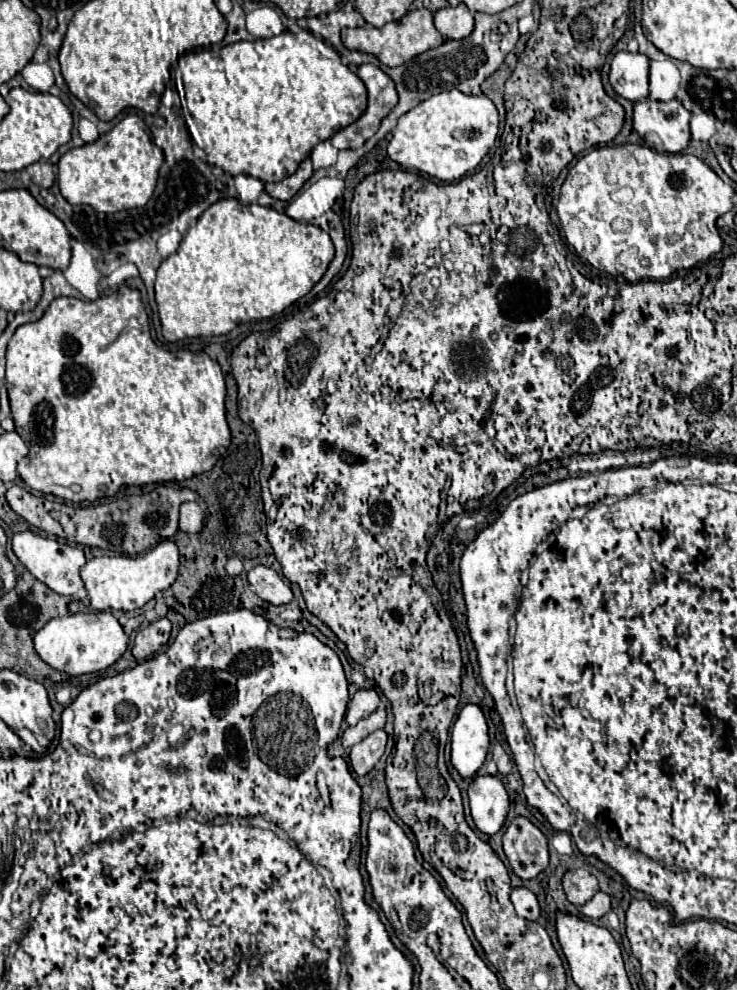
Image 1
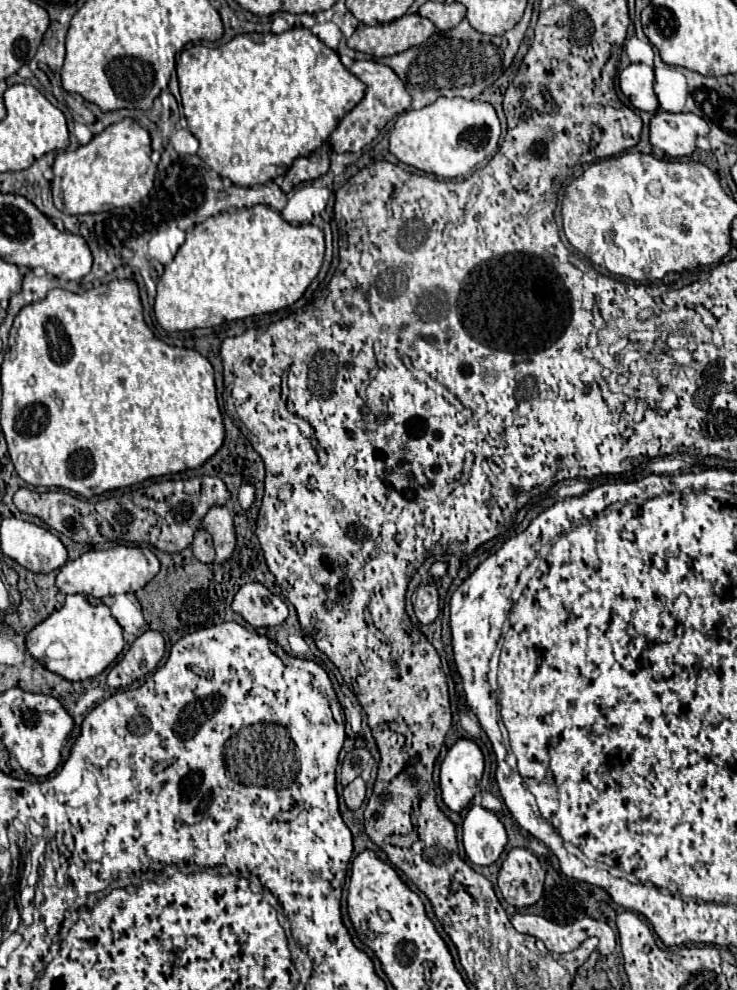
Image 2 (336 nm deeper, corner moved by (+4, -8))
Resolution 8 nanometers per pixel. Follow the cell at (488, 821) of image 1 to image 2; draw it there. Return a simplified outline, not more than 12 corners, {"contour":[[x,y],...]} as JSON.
{"contour":[[471,805],[463,847],[473,865],[499,859],[507,833],[495,813]]}

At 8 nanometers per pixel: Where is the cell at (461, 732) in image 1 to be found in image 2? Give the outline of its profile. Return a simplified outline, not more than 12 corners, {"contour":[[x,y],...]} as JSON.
{"contour":[[457,741],[441,763],[443,803],[459,813],[483,775],[481,749]]}

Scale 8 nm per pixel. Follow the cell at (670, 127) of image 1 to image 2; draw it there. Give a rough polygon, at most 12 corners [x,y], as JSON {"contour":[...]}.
{"contour":[[657,111],[651,143],[669,157],[695,151],[709,125],[693,113]]}

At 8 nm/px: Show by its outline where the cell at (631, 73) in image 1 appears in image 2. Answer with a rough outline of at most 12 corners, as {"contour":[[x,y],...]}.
{"contour":[[631,63],[621,71],[623,95],[635,109],[657,111],[653,67]]}

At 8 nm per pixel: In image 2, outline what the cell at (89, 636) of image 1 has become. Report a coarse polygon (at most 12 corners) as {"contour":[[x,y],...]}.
{"contour":[[69,595],[27,651],[67,681],[99,675],[125,645],[105,603]]}

